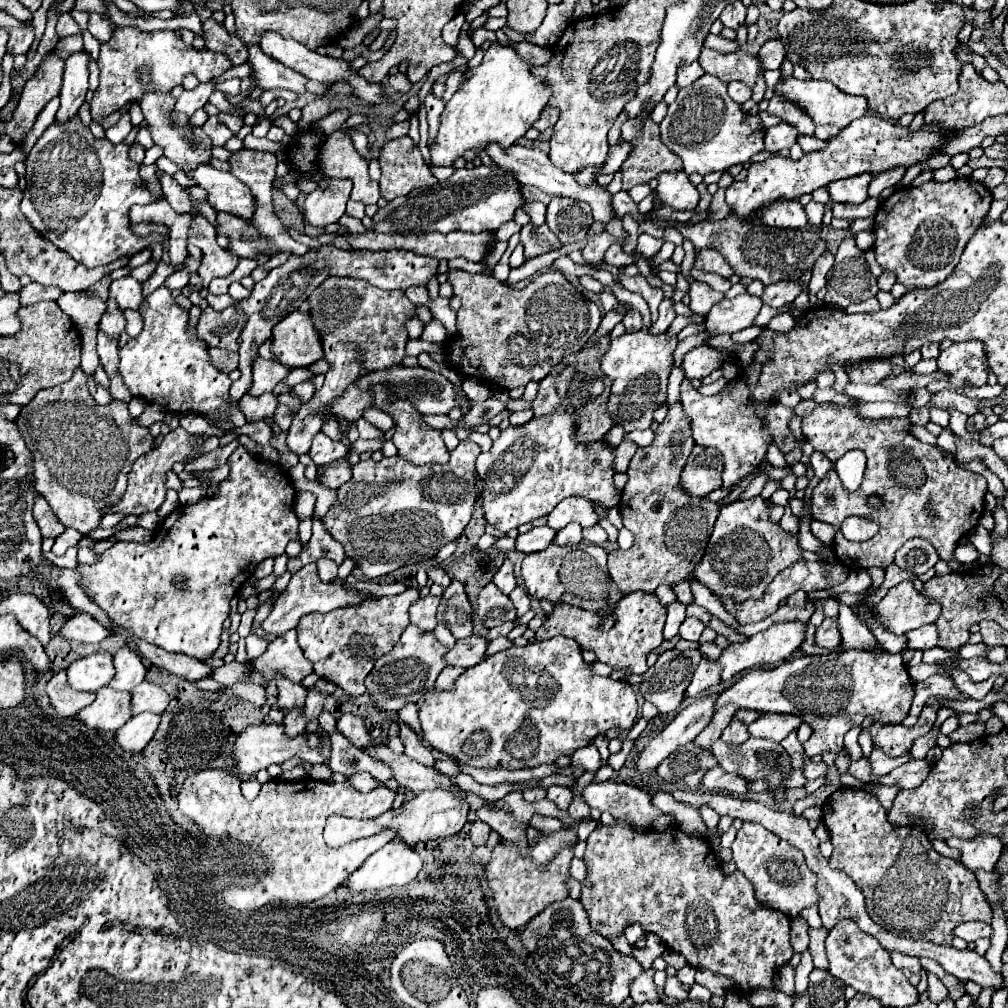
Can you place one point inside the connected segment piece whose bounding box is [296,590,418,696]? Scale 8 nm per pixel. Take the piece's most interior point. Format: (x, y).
(343, 645)

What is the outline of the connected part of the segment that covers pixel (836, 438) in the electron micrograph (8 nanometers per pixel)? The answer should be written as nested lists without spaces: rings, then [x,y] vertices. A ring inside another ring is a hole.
[[[820,404],[802,418],[802,432],[806,436],[806,442],[810,442],[816,452],[822,452],[832,464],[838,460],[838,456],[846,454],[852,448],[864,450],[868,458],[864,482],[858,486],[858,490],[848,492],[842,486],[836,470],[832,468],[812,492],[814,520],[840,528],[844,518],[860,514],[880,524],[878,534],[866,542],[850,542],[842,536],[840,530],[836,532],[834,552],[846,568],[856,568],[856,564],[860,568],[886,568],[888,564],[892,564],[894,554],[906,540],[920,536],[934,544],[938,556],[942,560],[948,560],[954,572],[962,570],[962,564],[954,560],[952,550],[956,548],[958,540],[968,534],[968,530],[978,526],[985,510],[986,480],[970,470],[958,468],[946,450],[916,440],[910,432],[904,430],[910,426],[912,422],[908,418],[864,418],[858,412],[858,404]],[[828,494],[834,496],[832,502],[828,500]],[[872,494],[880,496],[882,500],[882,506],[876,510],[870,510],[868,506],[868,498]]]

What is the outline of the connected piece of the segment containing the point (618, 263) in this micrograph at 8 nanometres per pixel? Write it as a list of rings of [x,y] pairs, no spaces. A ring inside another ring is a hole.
[[[614,242],[606,254],[604,254],[604,260],[616,268],[622,268],[622,266],[628,266],[628,264],[636,264],[642,256],[630,256],[630,254],[624,254],[622,252],[622,246],[618,242]]]

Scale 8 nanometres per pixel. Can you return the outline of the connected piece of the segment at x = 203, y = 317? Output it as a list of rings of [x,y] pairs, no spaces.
[[[208,306],[206,310],[202,310],[198,320],[198,336],[208,346],[236,352],[244,324],[246,324],[246,316],[244,312],[240,312],[238,306],[228,306],[220,312]]]

